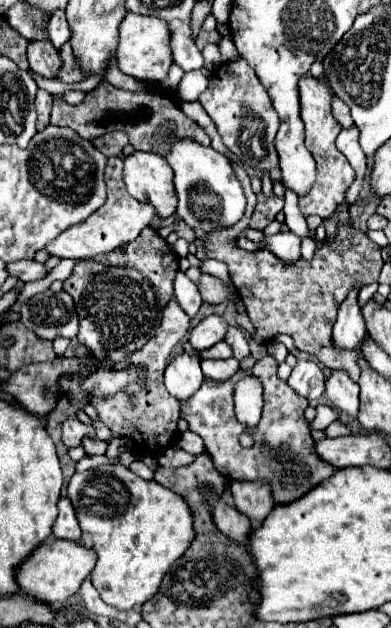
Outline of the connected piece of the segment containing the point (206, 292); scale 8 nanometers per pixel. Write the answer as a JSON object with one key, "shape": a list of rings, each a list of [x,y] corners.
{"shape":[[[190,267],[186,271],[186,275],[198,285],[198,291],[206,303],[220,303],[224,299],[232,299],[232,293],[228,291],[228,287],[218,277],[200,273],[198,267]]]}

